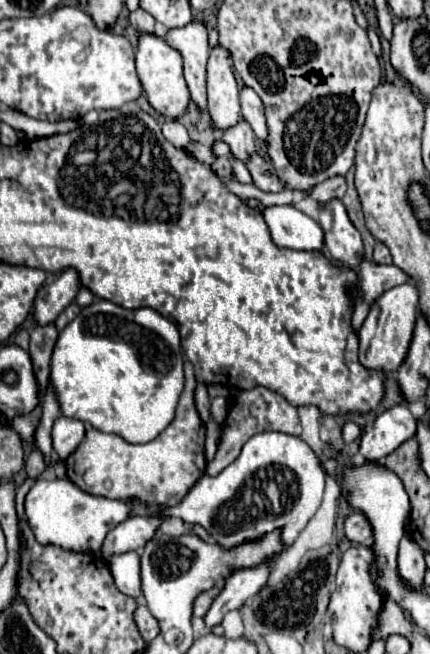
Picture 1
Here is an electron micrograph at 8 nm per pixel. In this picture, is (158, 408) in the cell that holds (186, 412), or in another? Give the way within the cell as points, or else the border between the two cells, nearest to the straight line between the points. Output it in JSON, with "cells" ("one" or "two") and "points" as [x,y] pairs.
{"cells":"two","points":[[110,433],[118,434],[127,442],[132,442],[133,444],[144,444],[157,438],[173,421],[180,395],[184,390],[185,360]]}

